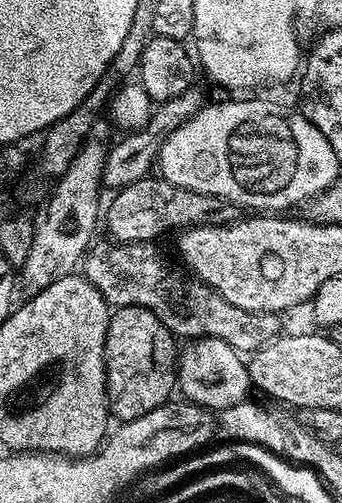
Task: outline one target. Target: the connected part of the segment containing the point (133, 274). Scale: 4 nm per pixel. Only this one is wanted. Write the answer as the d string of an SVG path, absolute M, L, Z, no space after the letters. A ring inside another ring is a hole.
M156 244L109 245L102 249L94 248L84 258L83 275L100 291L110 306L138 305L150 309L178 338L214 337L242 355L256 353L282 332L282 318L278 314L243 311L227 303L227 299L196 279L189 279L185 289L173 289L177 285L177 277L173 274L172 267L157 254Z

